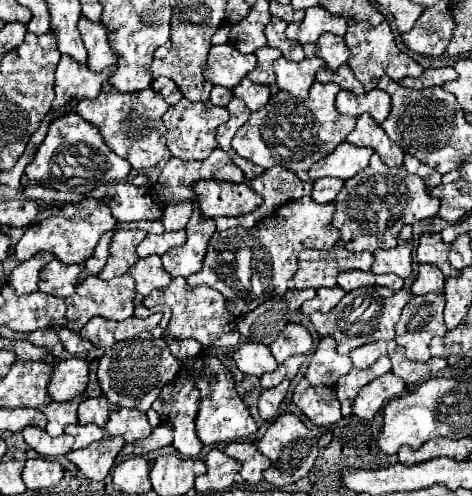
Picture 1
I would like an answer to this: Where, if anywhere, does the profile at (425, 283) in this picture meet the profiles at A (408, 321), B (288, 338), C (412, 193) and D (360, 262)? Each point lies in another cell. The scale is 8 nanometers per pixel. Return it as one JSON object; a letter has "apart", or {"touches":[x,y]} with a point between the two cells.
{"A":{"touches":[428,292]},"B":"apart","C":"apart","D":"apart"}

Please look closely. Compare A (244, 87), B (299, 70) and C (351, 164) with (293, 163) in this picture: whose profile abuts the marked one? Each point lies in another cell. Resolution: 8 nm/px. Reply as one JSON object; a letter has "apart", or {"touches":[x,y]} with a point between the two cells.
{"A":{"touches":[263,106]},"B":{"touches":[297,96]},"C":{"touches":[322,158]}}

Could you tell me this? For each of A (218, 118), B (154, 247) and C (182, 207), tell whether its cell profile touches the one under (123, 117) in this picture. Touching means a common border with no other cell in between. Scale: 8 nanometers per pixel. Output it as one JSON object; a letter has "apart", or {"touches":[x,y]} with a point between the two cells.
{"A":{"touches":[164,129]},"B":"apart","C":"apart"}

